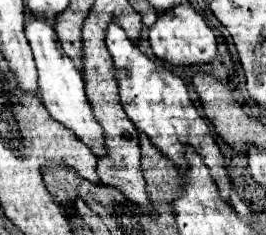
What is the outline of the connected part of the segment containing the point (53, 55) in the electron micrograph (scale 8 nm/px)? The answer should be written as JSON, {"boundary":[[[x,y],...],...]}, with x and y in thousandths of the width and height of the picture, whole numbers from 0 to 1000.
{"boundary":[[[113,72],[98,98],[98,157],[113,174],[135,285],[143,285],[143,362],[150,362],[150,430],[180,464],[188,498],[233,523],[248,549],[278,566],[286,591],[323,609],[323,626],[361,668],[398,668],[398,574],[391,549],[368,532],[346,455],[331,438],[331,413],[316,396],[316,345],[301,302],[278,285],[271,251],[233,217],[233,191],[218,183],[218,149],[188,98],[158,98],[158,81]]]}

